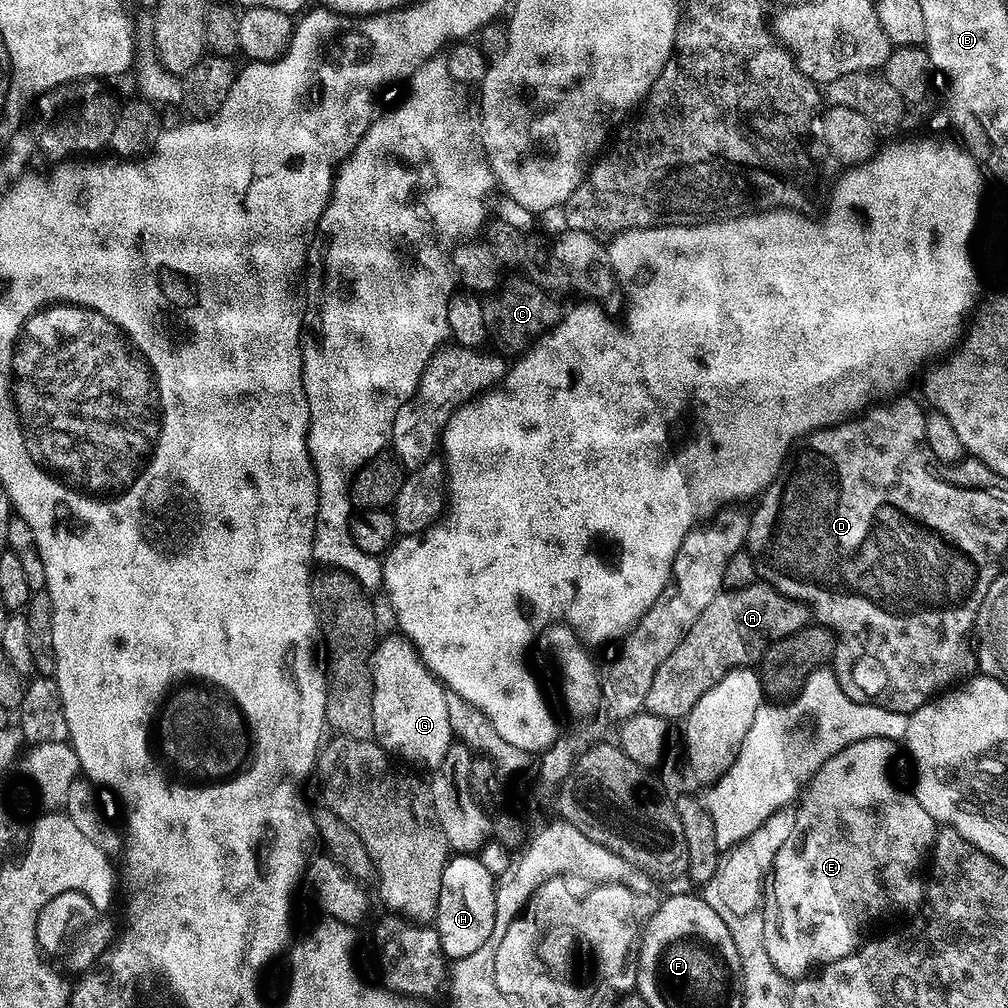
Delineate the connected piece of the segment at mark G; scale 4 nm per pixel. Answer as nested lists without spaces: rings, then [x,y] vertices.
[[[402,634],[379,641],[372,655],[373,737],[389,757],[401,756],[427,770],[436,769],[454,742],[450,713],[446,711],[449,693],[425,664],[416,648]]]

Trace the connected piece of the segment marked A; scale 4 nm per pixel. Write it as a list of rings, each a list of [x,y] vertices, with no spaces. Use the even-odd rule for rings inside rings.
[[[757,582],[745,588],[722,590],[698,614],[698,622],[674,646],[672,653],[658,666],[654,673],[654,682],[646,694],[644,711],[661,716],[669,722],[679,721],[688,715],[688,711],[730,670],[751,668],[759,665],[764,651],[773,640],[794,634],[808,627],[810,613],[808,607],[789,596],[782,596],[778,589],[769,584]]]

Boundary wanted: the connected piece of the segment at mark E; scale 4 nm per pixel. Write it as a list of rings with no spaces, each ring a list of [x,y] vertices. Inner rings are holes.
[[[866,738],[865,740],[859,740],[858,742],[854,742],[850,746],[846,746],[842,749],[838,754],[834,754],[834,758],[830,758],[820,767],[817,772],[812,775],[811,780],[808,781],[806,787],[802,792],[802,799],[798,804],[798,811],[796,814],[796,821],[794,822],[794,830],[790,834],[790,838],[786,838],[786,842],[784,845],[778,850],[778,854],[774,858],[774,862],[772,863],[772,870],[770,873],[770,900],[771,902],[765,903],[764,906],[764,941],[766,942],[766,954],[770,954],[770,965],[771,967],[776,968],[781,974],[785,976],[786,979],[790,982],[795,982],[811,973],[813,970],[819,970],[824,967],[825,964],[833,964],[834,962],[838,962],[842,958],[846,958],[849,956],[851,952],[855,952],[857,948],[860,947],[862,943],[862,935],[860,936],[860,931],[863,930],[864,924],[868,924],[871,920],[876,920],[880,915],[883,914],[887,908],[901,908],[902,911],[908,912],[911,908],[916,908],[925,903],[926,900],[926,880],[922,875],[920,876],[919,868],[920,863],[925,863],[926,857],[932,851],[932,843],[936,841],[936,834],[938,831],[938,825],[935,820],[930,818],[930,814],[926,814],[926,810],[922,810],[922,806],[917,802],[915,795],[909,794],[908,796],[904,792],[899,792],[898,789],[892,785],[892,780],[888,777],[888,763],[892,760],[892,755],[896,752],[897,745],[893,743],[893,741],[887,740],[886,738]]]

